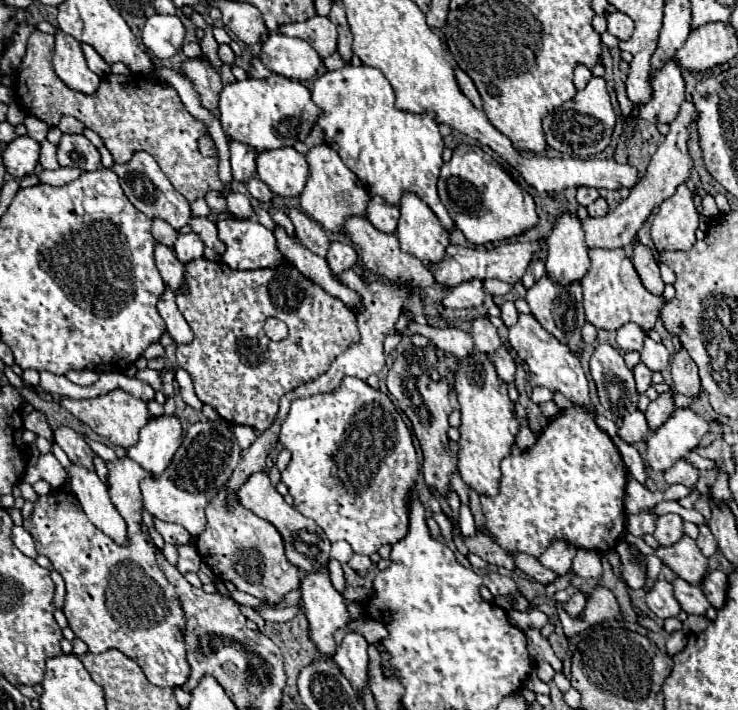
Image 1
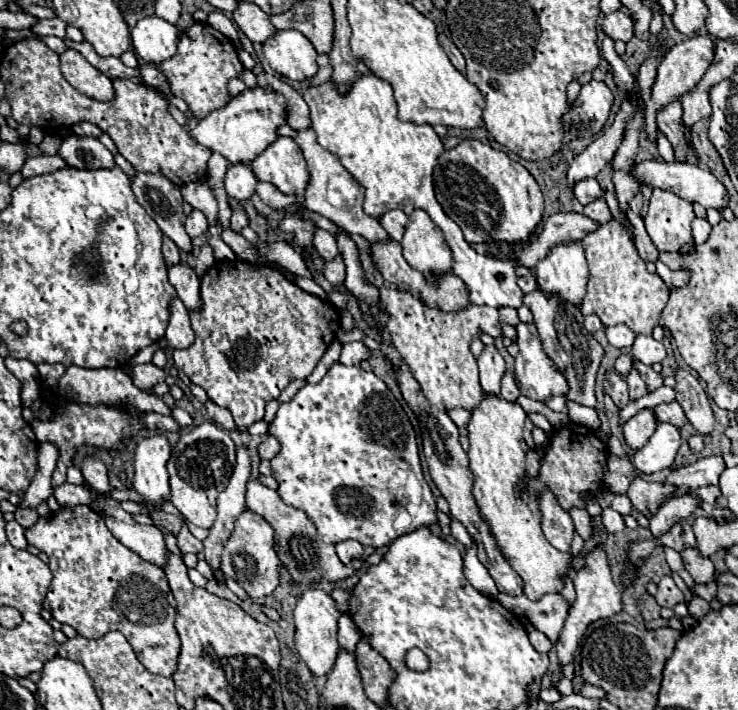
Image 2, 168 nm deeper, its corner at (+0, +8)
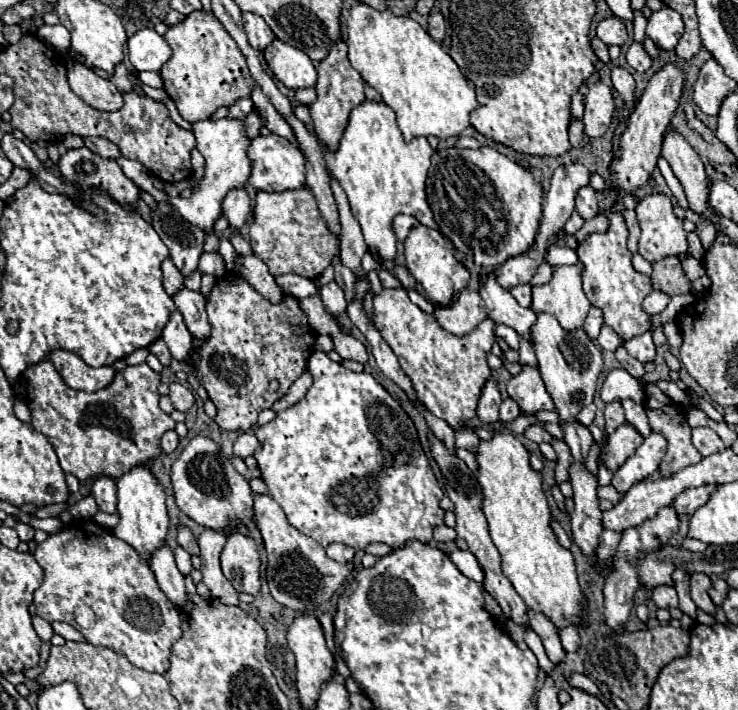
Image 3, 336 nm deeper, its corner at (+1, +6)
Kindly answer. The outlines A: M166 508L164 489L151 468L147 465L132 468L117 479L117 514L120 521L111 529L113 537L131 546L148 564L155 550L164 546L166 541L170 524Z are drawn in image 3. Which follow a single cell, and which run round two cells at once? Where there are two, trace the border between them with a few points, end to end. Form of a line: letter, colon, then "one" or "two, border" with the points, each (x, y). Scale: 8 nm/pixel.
A: one

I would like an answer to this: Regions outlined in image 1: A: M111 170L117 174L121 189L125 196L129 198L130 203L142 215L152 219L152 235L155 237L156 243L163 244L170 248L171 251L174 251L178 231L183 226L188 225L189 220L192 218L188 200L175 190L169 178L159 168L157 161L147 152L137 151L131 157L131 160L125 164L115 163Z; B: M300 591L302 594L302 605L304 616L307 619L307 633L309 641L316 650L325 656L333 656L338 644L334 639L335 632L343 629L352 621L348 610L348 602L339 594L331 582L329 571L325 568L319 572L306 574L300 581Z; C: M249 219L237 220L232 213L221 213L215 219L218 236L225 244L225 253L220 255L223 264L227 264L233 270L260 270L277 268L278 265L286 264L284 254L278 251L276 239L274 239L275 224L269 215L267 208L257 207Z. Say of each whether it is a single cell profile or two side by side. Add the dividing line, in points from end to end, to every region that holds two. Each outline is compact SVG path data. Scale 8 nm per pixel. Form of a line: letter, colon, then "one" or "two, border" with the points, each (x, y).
A: two, border (152, 219), (160, 218), (177, 231)
B: one
C: two, border (249, 219), (257, 221), (273, 231)

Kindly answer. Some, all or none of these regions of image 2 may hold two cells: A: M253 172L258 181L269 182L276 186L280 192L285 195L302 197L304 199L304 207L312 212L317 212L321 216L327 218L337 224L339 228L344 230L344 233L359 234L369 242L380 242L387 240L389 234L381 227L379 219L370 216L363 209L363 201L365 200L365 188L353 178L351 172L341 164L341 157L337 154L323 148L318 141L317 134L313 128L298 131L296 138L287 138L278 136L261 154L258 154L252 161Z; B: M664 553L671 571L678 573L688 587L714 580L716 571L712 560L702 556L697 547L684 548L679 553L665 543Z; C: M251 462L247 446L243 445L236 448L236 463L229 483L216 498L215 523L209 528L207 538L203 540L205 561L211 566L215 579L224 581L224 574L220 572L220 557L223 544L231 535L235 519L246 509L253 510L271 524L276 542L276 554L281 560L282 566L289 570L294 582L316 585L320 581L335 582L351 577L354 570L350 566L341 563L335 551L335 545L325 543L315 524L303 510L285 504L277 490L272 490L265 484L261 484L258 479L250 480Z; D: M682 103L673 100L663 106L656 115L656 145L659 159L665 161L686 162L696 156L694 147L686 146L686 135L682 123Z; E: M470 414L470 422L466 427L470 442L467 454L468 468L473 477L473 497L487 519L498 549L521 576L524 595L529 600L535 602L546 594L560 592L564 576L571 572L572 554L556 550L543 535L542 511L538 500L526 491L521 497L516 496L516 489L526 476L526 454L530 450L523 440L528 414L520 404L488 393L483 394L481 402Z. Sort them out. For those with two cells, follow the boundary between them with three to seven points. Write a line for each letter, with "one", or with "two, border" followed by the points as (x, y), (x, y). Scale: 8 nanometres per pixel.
A: two, border (294, 138), (294, 141), (302, 151), (308, 172), (308, 181), (304, 187), (303, 196)
B: two, border (680, 553), (682, 565), (694, 582)
C: two, border (249, 480), (245, 485), (245, 504), (247, 508)
D: two, border (657, 129), (672, 146), (675, 160)
E: one

